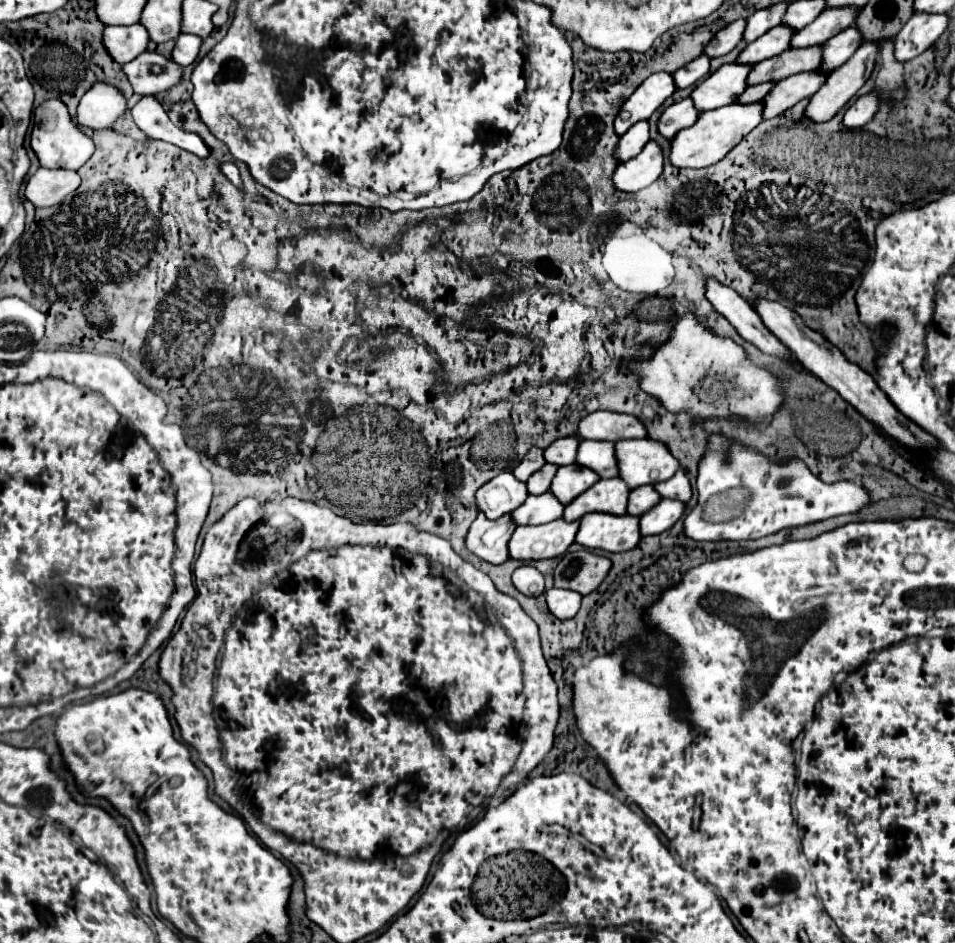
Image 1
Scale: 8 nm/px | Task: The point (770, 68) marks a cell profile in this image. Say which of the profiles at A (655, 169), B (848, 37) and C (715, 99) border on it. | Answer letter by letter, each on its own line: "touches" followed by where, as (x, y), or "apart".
A: apart
B: touches (820, 57)
C: touches (747, 76)

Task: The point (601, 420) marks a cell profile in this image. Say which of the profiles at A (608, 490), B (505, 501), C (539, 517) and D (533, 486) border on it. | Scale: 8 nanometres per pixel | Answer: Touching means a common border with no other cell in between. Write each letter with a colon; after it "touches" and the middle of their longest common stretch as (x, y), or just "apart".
A: apart
B: apart
C: apart
D: apart

